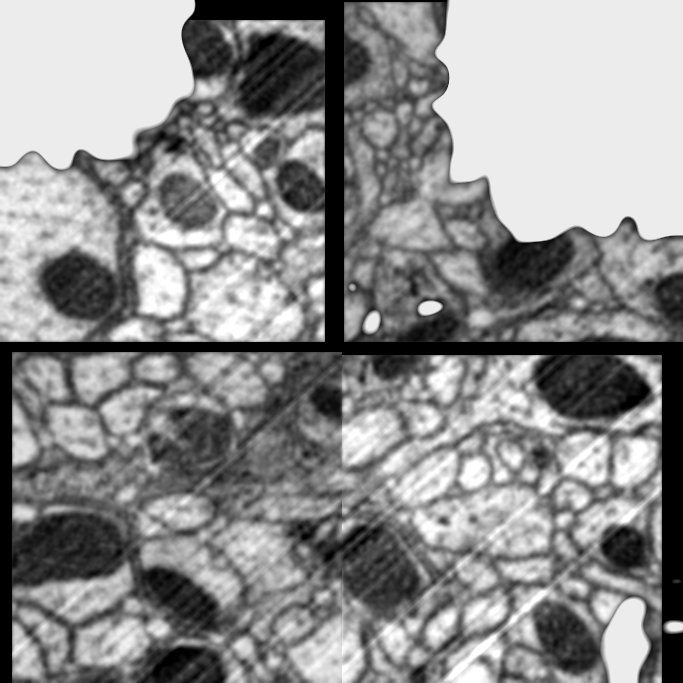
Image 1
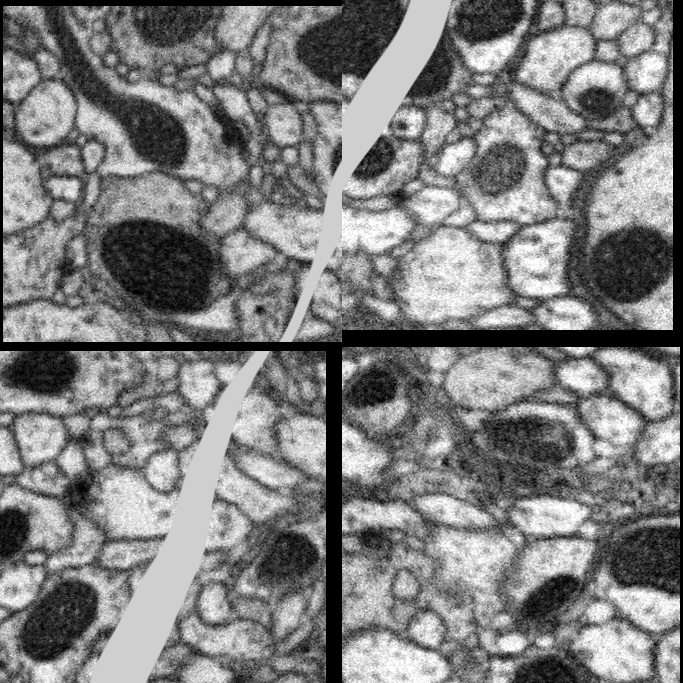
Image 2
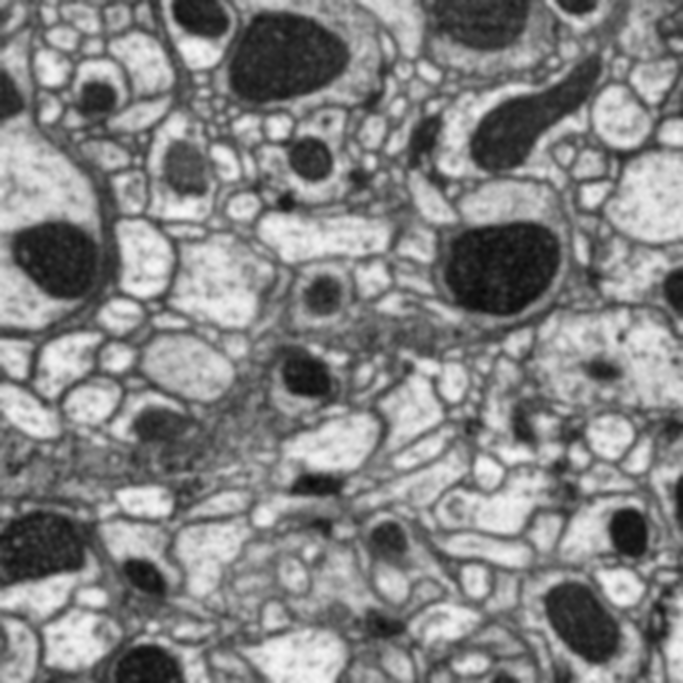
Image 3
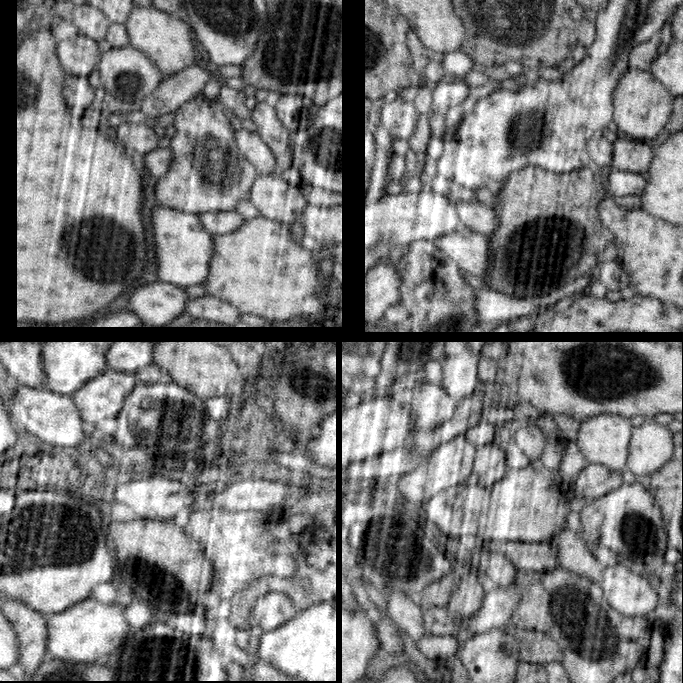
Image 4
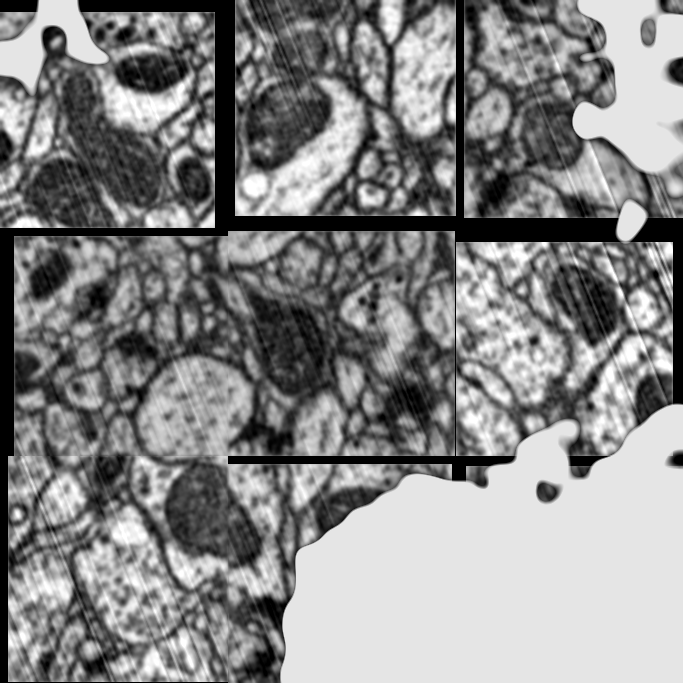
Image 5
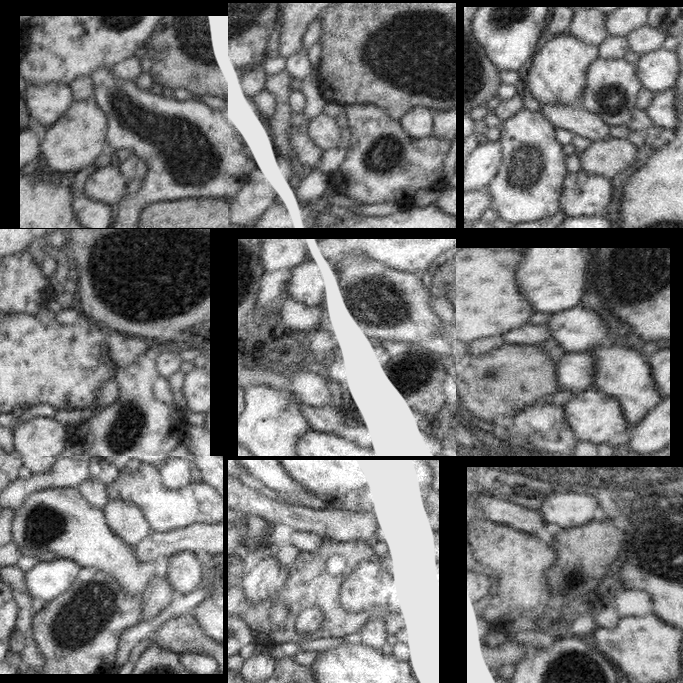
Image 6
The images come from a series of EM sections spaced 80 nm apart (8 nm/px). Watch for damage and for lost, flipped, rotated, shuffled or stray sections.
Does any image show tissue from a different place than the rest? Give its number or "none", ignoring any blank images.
5

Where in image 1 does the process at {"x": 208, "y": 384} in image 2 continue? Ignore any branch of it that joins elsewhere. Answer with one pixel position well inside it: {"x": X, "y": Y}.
{"x": 444, "y": 383}

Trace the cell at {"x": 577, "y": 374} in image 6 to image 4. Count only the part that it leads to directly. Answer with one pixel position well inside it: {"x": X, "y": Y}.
{"x": 126, "y": 355}

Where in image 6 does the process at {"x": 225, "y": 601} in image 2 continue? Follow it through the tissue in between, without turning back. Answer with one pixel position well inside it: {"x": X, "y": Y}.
{"x": 185, "y": 573}

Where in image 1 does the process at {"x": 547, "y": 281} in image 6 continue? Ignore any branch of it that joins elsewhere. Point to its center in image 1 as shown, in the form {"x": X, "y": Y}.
{"x": 161, "y": 285}

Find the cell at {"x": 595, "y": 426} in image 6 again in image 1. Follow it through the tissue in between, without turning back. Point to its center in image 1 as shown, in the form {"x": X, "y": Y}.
{"x": 122, "y": 412}

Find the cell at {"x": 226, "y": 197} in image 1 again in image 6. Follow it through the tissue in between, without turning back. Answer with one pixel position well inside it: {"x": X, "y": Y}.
{"x": 482, "y": 164}

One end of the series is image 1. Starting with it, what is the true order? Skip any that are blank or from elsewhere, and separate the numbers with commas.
1, 4, 2, 3, 6

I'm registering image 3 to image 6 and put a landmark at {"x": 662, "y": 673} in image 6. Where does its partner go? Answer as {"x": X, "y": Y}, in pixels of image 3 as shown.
{"x": 52, "y": 670}

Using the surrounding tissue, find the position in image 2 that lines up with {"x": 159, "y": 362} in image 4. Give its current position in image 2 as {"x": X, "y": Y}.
{"x": 533, "y": 379}

